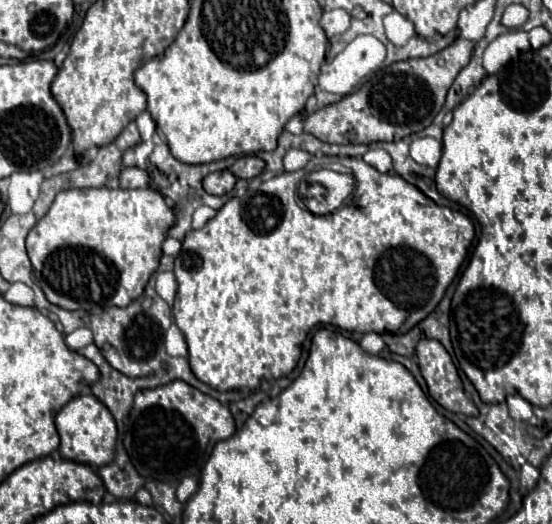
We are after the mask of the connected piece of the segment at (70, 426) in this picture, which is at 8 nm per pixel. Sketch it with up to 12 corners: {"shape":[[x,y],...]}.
{"shape":[[78,395],[56,415],[64,459],[106,465],[118,435],[110,409]]}

